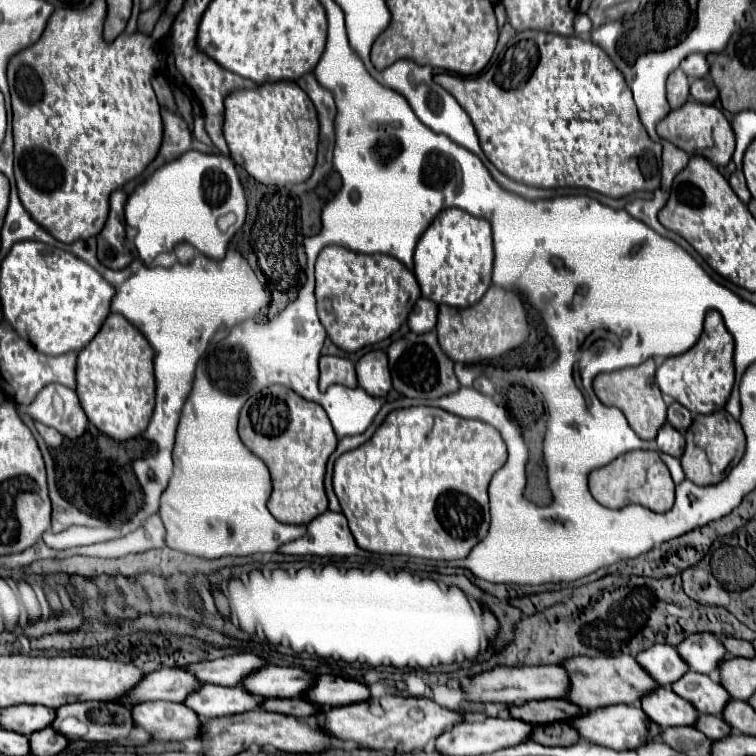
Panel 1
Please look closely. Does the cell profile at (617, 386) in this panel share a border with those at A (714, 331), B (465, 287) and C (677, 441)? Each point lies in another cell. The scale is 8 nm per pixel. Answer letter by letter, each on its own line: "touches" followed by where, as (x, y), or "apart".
A: touches (656, 382)
B: apart
C: touches (659, 429)

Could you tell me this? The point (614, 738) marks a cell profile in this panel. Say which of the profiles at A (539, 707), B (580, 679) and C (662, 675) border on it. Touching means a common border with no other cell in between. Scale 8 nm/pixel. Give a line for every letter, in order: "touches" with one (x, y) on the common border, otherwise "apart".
A: touches (573, 717)
B: touches (609, 705)
C: apart

